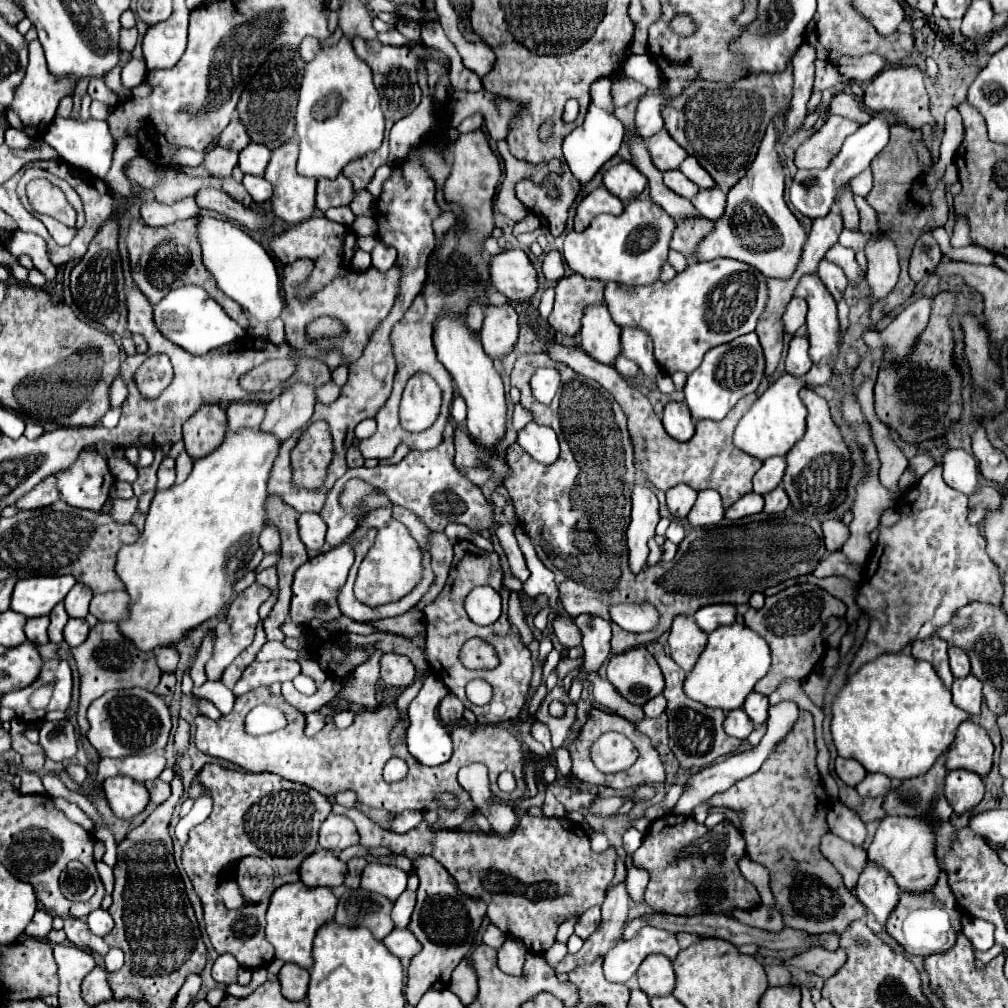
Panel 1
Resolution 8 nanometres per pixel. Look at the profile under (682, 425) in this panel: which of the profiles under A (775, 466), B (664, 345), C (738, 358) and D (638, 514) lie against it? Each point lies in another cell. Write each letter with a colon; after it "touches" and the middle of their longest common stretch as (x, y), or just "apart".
A: apart
B: apart
C: touches (689, 411)
D: apart

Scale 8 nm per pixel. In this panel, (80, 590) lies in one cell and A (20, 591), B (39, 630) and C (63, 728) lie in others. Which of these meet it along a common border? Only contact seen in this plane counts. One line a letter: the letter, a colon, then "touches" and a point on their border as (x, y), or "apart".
A: touches (67, 592)
B: apart
C: apart

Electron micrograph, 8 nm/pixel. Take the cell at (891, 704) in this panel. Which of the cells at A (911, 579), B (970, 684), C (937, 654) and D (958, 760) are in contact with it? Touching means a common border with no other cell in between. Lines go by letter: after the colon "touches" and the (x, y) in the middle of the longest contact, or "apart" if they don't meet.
A: touches (874, 659)
B: touches (960, 707)
C: touches (933, 669)
D: touches (955, 733)

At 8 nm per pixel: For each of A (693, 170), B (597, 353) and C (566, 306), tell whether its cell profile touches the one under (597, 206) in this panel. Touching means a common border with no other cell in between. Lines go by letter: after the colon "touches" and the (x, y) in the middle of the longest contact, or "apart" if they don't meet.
A: apart
B: apart
C: apart

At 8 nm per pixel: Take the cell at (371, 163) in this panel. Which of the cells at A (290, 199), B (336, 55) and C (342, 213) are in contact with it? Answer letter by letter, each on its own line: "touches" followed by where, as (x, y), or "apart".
A: apart
B: touches (365, 155)
C: apart

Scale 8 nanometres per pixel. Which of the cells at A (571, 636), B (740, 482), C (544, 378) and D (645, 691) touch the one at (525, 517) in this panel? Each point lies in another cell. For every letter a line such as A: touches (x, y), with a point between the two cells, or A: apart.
A: touches (567, 614)
B: touches (606, 390)
C: touches (557, 388)
D: touches (628, 649)

